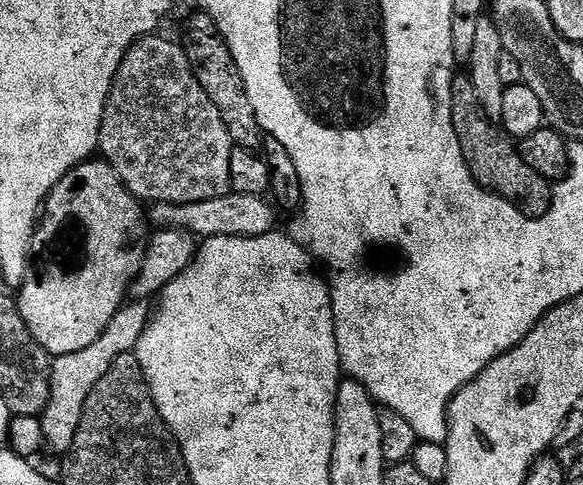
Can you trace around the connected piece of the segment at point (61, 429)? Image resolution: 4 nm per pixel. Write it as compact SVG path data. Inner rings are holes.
M131 301L120 307L120 311L106 324L106 332L94 340L87 348L78 352L59 355L52 366L52 374L48 378L48 402L38 415L42 426L47 449L57 450L60 456L67 454L72 447L74 436L78 432L78 424L82 420L82 412L94 384L114 364L114 360L123 354L131 354L136 349L142 332L148 327L150 306L148 302Z

